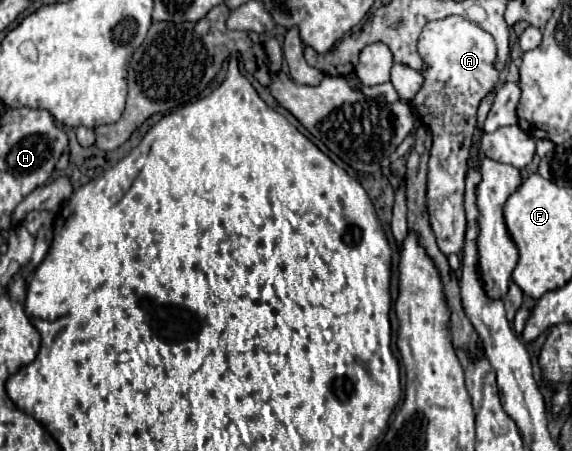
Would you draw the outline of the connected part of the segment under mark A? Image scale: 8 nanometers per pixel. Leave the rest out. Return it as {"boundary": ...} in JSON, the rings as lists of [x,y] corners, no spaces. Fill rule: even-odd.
{"boundary":[[[446,17],[432,21],[424,27],[418,39],[418,55],[426,63],[422,69],[424,85],[416,93],[412,107],[422,117],[422,123],[432,131],[432,149],[428,161],[428,191],[426,205],[430,215],[430,225],[436,235],[438,247],[444,255],[460,253],[464,245],[466,213],[464,213],[464,177],[466,159],[470,157],[472,137],[476,129],[476,109],[480,99],[498,83],[496,63],[496,43],[490,33],[472,25],[464,17]],[[448,201],[452,205],[452,233],[446,233],[440,217],[438,203]]]}

